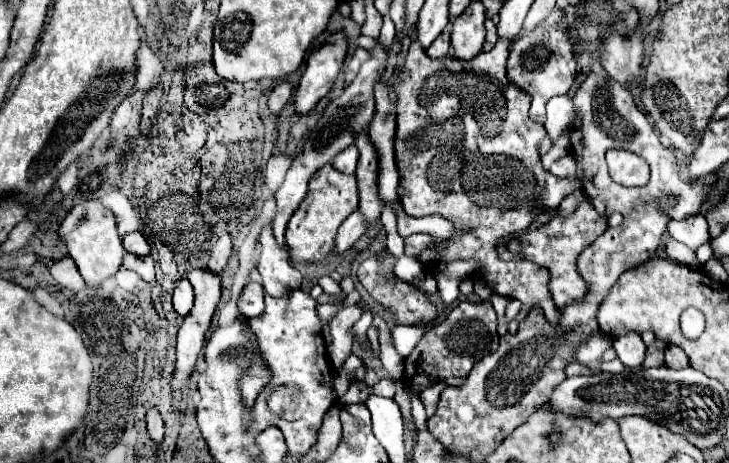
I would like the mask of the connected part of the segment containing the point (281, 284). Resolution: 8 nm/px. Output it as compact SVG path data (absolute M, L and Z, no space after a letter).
M266 224L260 232L260 258L258 258L258 272L262 276L264 292L276 298L288 294L290 290L298 288L302 282L302 274L288 262L288 252L276 242L272 224Z

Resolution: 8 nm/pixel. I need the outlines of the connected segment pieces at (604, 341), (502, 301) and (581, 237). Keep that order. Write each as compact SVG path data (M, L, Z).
M596 334L596 336L592 336L592 338L582 346L582 350L576 352L576 360L578 360L580 364L588 366L590 370L596 370L596 372L616 372L616 374L618 374L618 372L626 372L620 360L616 360L616 362L604 362L604 360L602 360L604 350L610 348L610 346L612 346L610 336L606 336L606 334Z
M493 293L490 297L492 305L496 311L497 316L499 316L500 321L504 321L504 314L506 306L510 299L506 298L505 296L500 296L499 294Z
M582 202L574 214L570 214L570 216L554 214L552 220L542 224L540 228L534 228L534 230L522 232L520 236L510 238L506 248L510 252L518 252L522 260L534 262L536 266L546 268L550 272L548 290L550 290L554 302L562 306L570 300L578 300L584 296L586 284L582 282L582 276L574 268L574 260L586 246L590 246L606 230L606 226L608 226L608 220L604 216L598 216L598 212L590 206L590 202Z

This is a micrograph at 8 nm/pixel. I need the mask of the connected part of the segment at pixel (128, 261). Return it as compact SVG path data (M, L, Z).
M126 252L126 254L124 254L124 268L134 270L142 280L146 280L146 282L150 282L150 284L156 280L154 260L152 260L150 256L136 256L136 254Z

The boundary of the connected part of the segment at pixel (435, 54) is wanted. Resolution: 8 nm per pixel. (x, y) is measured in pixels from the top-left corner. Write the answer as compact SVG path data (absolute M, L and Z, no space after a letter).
M450 26L432 42L432 46L426 50L428 58L444 58L450 52Z

